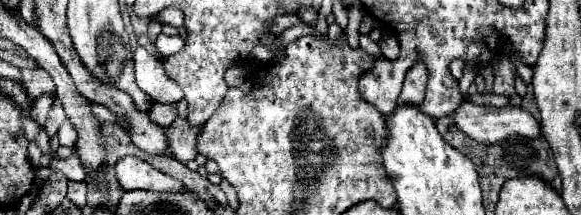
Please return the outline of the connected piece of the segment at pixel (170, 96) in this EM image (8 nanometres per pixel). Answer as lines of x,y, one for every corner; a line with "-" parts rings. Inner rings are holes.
137,47
135,51
135,79
141,91
145,91
153,101
159,103
179,103
185,95
181,95
181,87
173,83
165,75
163,61
147,53
147,49

